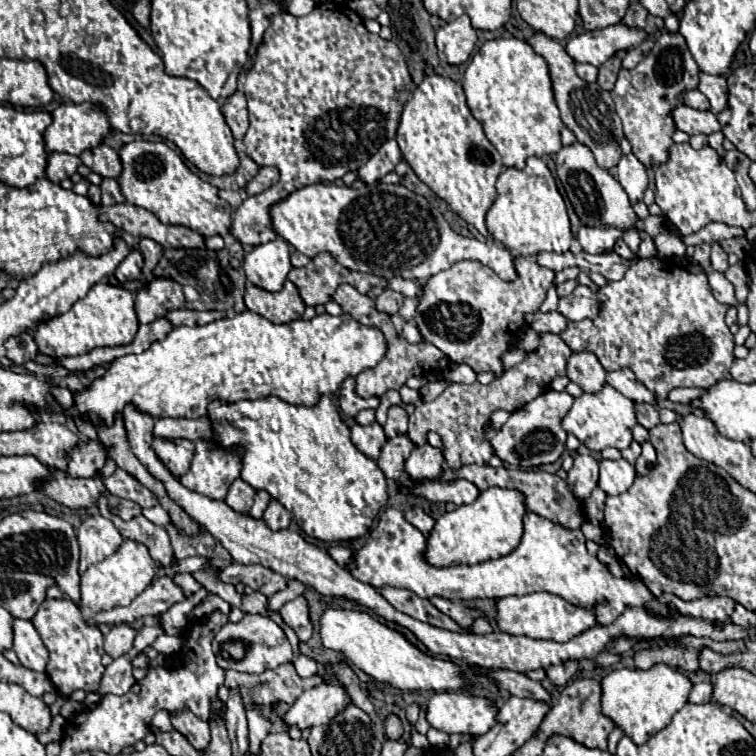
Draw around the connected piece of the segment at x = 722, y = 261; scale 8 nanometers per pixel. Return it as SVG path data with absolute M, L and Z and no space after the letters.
M712 244L712 268L718 272L728 270L728 254L718 244Z

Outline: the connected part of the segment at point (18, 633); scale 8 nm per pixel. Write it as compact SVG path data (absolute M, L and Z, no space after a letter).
M14 620L14 648L20 664L34 672L46 672L48 650L28 620Z

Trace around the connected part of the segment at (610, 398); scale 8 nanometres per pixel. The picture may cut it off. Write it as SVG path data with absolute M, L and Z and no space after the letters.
M608 384L596 394L584 392L582 396L578 396L574 400L574 406L562 418L562 428L574 434L590 450L604 450L606 446L614 446L618 450L628 448L632 442L634 424L636 424L634 402L630 398L624 398L624 394L620 394L614 386L608 386Z

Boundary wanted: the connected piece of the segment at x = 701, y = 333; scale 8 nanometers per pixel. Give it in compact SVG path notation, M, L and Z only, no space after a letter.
M648 258L638 260L628 268L622 280L608 282L602 288L596 288L596 300L600 302L600 314L596 318L586 318L579 322L568 322L568 328L560 338L570 346L572 352L592 350L604 370L630 368L636 378L660 398L666 398L670 390L684 386L714 386L724 378L732 378L730 366L734 358L734 336L730 334L724 316L730 306L720 304L710 288L704 272L692 274L686 268L678 266L670 258Z

